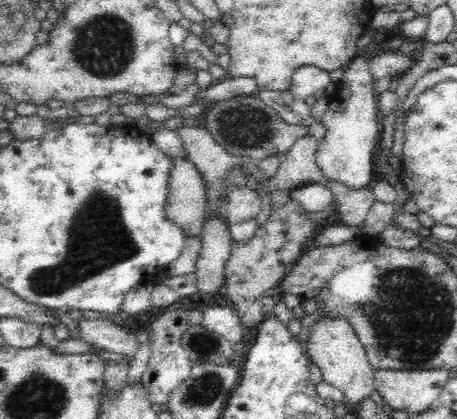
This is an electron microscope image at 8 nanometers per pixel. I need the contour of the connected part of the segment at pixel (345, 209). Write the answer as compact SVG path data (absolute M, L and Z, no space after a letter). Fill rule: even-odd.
M331 182L328 188L333 192L334 205L343 219L343 223L350 226L361 226L376 202L370 186L354 190L342 183Z

